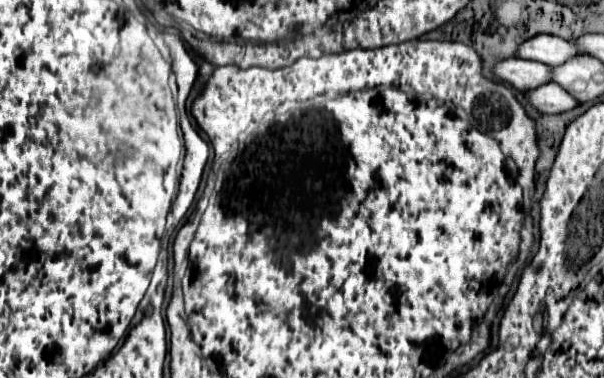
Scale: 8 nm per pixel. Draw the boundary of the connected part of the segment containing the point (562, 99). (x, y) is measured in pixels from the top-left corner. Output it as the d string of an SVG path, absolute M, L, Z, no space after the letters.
M559 83L541 85L539 89L527 91L525 95L541 113L565 113L579 105L577 99L571 97Z

